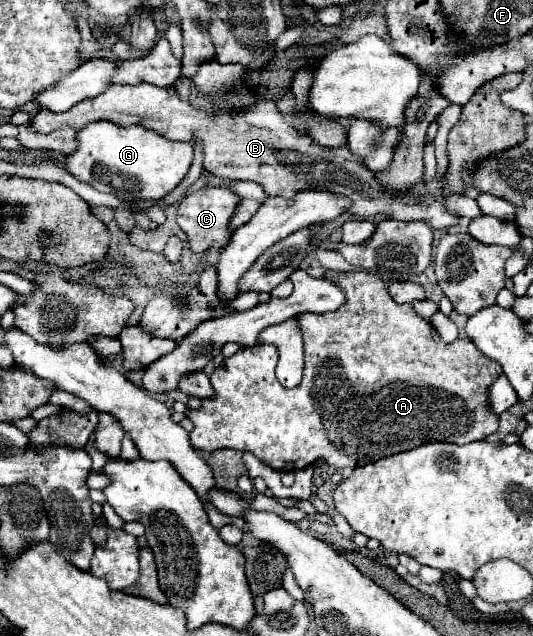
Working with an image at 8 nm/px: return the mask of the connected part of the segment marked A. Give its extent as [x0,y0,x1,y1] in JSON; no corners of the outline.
[186,272,502,470]

